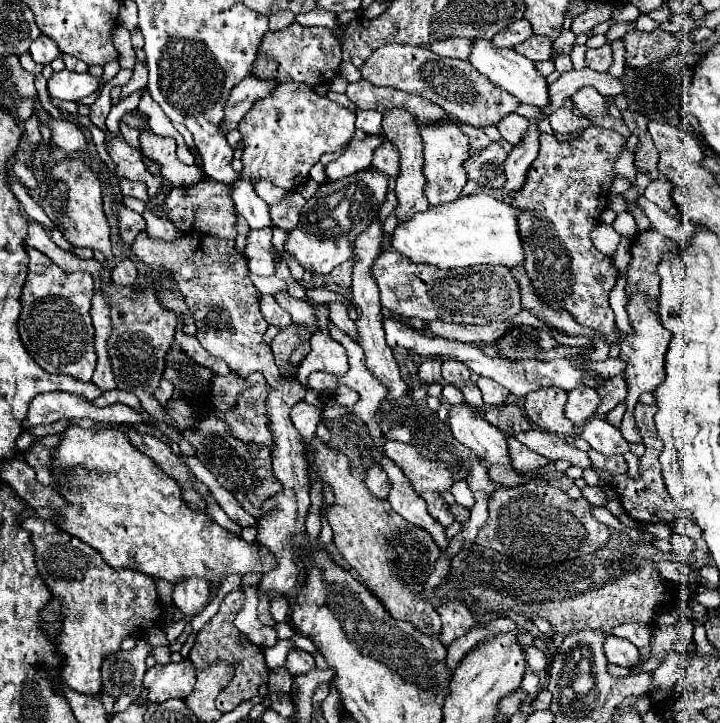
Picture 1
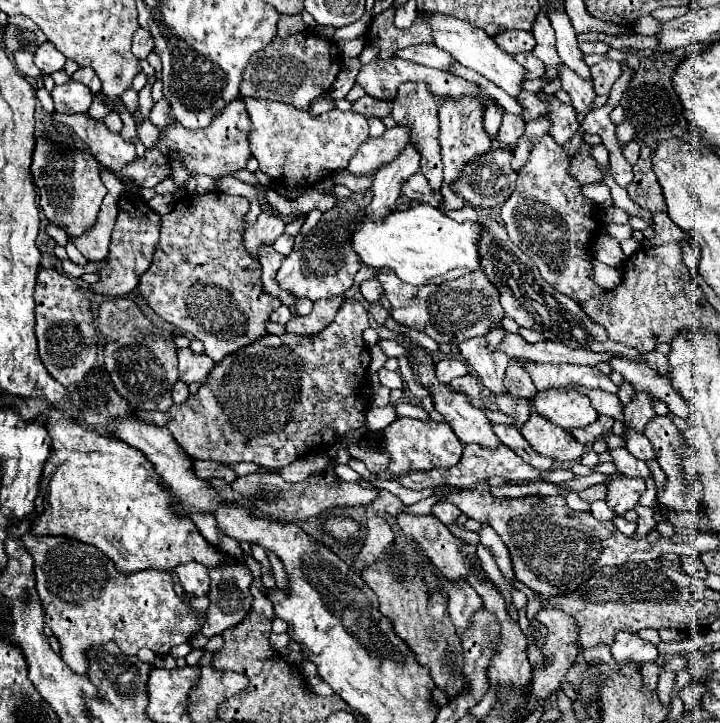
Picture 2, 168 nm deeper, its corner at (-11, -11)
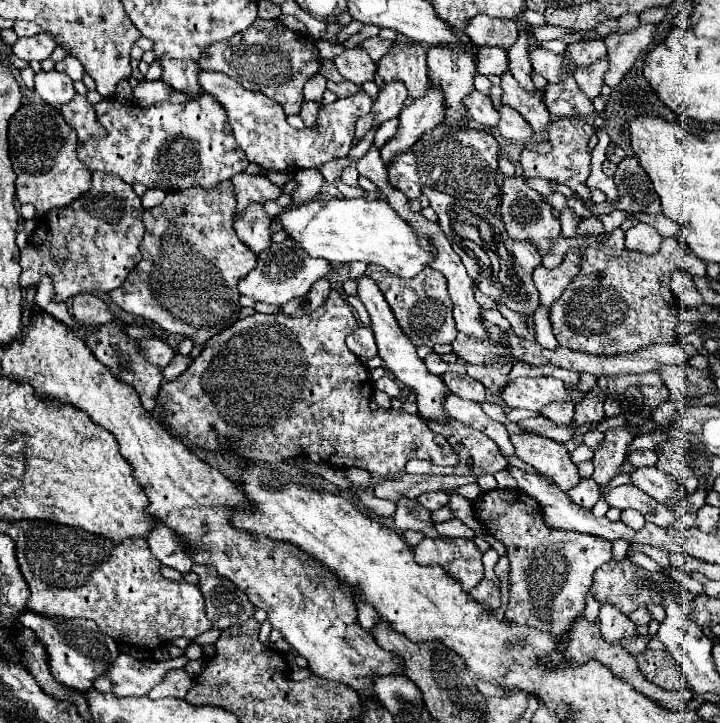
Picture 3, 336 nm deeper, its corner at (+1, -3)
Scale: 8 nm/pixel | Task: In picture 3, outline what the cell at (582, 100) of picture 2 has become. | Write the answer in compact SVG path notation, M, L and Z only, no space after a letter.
M534 47L530 51L530 63L532 63L532 69L542 75L544 79L548 79L550 83L558 83L560 81L560 71L564 69L562 67L562 57L552 53L552 51L546 51L544 47Z

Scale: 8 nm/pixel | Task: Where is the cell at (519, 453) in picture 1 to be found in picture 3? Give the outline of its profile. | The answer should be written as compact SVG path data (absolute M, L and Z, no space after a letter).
M448 419L448 423L428 423L428 427L434 433L444 435L452 443L454 451L460 455L460 463L456 467L441 467L434 465L434 463L428 460L412 459L406 465L406 473L436 473L436 475L442 473L442 475L479 476L480 473L496 473L496 471L508 469L508 463L502 457L498 445L490 437L486 437L484 433L480 433L480 431L476 431L476 429L472 429L472 427L464 425L464 423L458 423L456 419Z

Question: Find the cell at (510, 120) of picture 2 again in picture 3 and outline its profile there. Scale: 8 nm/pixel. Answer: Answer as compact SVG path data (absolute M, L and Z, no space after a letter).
M474 89L472 95L468 95L468 99L464 99L464 107L468 107L468 115L474 121L478 121L482 125L488 125L488 127L496 127L498 125L500 115L498 115L498 111L492 105L488 95L484 95L484 93Z

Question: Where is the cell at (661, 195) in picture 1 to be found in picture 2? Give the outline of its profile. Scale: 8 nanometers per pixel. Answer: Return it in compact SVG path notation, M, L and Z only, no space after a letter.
M656 213L654 215L654 239L646 241L644 245L664 245L664 243L674 243L674 241L680 241L686 237L684 231L680 231L680 227L676 227L676 223L672 223L672 219L668 219L666 213Z

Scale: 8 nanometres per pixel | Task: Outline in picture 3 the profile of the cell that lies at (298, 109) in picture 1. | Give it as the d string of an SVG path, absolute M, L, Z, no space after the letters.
M200 71L200 87L204 89L204 93L212 95L224 107L230 127L234 131L234 137L240 149L246 153L248 161L258 163L266 171L274 169L282 173L288 173L288 171L292 173L306 167L318 167L336 157L346 157L352 147L356 119L360 115L366 115L374 105L374 99L366 91L358 91L356 95L336 99L334 103L322 107L318 117L318 129L308 127L304 131L298 131L288 125L286 115L276 101L272 101L264 93L248 91L240 87L236 81L232 81L224 73Z

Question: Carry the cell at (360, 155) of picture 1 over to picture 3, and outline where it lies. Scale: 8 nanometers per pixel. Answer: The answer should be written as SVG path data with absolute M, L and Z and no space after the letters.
M398 81L382 83L372 111L368 115L360 117L358 123L356 123L356 139L354 139L354 143L358 143L358 139L362 139L366 135L366 131L372 129L376 123L382 123L382 121L388 121L392 117L398 117L406 97L408 97L408 91Z

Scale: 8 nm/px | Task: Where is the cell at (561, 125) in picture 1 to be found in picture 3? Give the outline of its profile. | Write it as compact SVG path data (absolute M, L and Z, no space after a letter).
M508 71L502 75L500 87L502 87L500 101L514 107L528 121L528 125L532 125L532 129L536 133L544 133L546 127L550 125L550 113L542 103L542 97L540 97L542 93L540 91L528 93L528 91L520 89L516 79L512 79L512 75Z

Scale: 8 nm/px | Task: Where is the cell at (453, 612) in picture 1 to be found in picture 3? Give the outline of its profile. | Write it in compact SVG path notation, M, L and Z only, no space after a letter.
M424 537L420 545L414 547L414 559L420 565L438 563L444 571L460 579L462 589L472 589L484 577L482 553L472 539L454 539L454 537Z

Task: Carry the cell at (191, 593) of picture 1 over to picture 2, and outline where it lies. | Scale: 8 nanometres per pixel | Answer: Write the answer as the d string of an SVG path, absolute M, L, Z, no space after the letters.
M200 563L180 565L180 569L176 569L176 575L180 579L184 595L188 595L188 597L206 597L208 595L208 585L210 585L208 569L204 569Z

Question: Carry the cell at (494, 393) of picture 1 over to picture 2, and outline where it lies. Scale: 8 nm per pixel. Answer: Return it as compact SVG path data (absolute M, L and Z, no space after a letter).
M496 327L484 337L474 337L474 339L468 339L458 345L460 355L476 371L476 375L490 389L490 393L496 397L508 393L502 379L504 379L504 371L510 363L510 357L494 351L494 345L498 345L502 341L502 337L504 337L504 329Z

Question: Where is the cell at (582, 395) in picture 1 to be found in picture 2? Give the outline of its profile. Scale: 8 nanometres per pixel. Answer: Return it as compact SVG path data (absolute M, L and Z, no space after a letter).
M538 391L532 409L568 431L588 427L598 419L598 411L590 399L578 391Z

